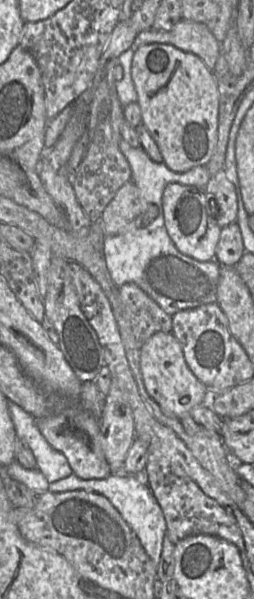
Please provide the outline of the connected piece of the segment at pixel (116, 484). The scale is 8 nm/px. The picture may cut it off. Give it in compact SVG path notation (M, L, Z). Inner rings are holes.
M74 473L49 483L48 491L53 493L72 490L84 490L95 492L105 496L112 505L119 511L123 519L138 536L141 545L150 559L158 564L162 554L163 542L167 533L167 526L163 511L153 495L150 487L140 475L111 474L103 479L81 479Z

